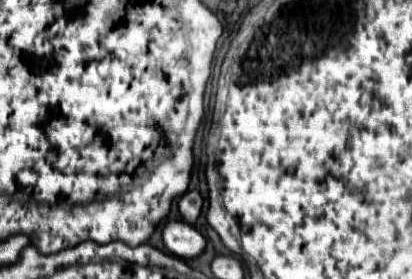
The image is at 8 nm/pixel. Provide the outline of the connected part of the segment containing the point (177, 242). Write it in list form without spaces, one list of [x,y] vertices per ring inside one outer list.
[[[169,221],[163,229],[163,243],[173,255],[191,259],[205,251],[207,239],[187,221]]]

